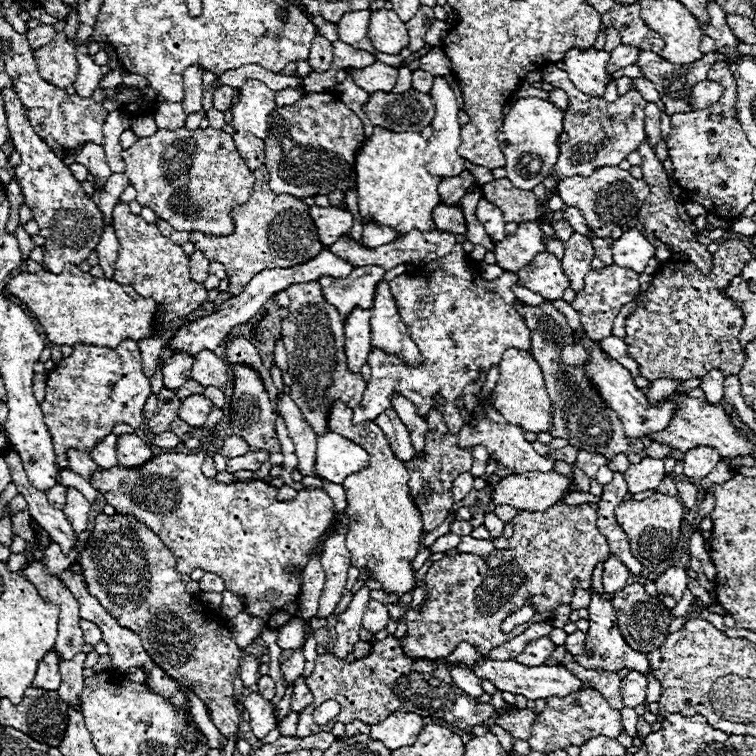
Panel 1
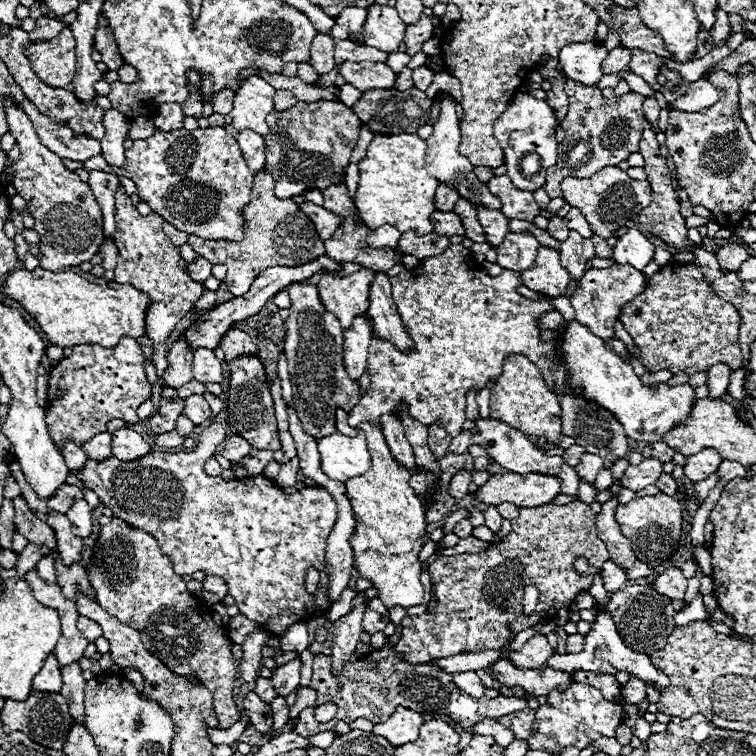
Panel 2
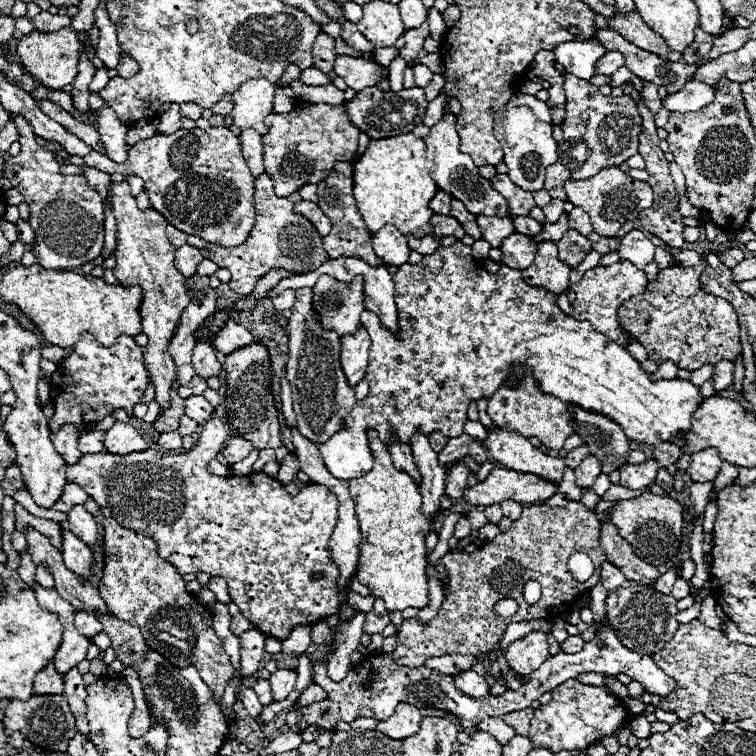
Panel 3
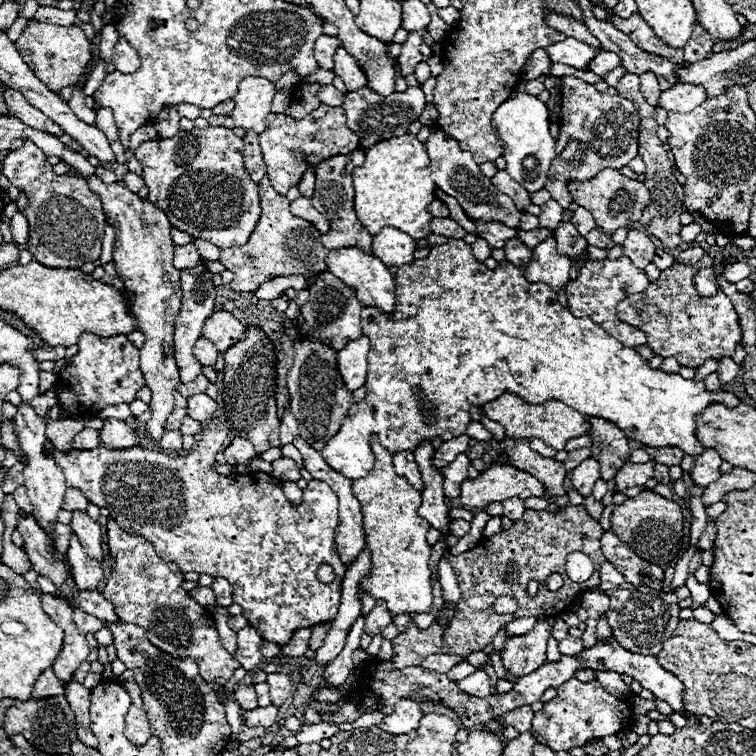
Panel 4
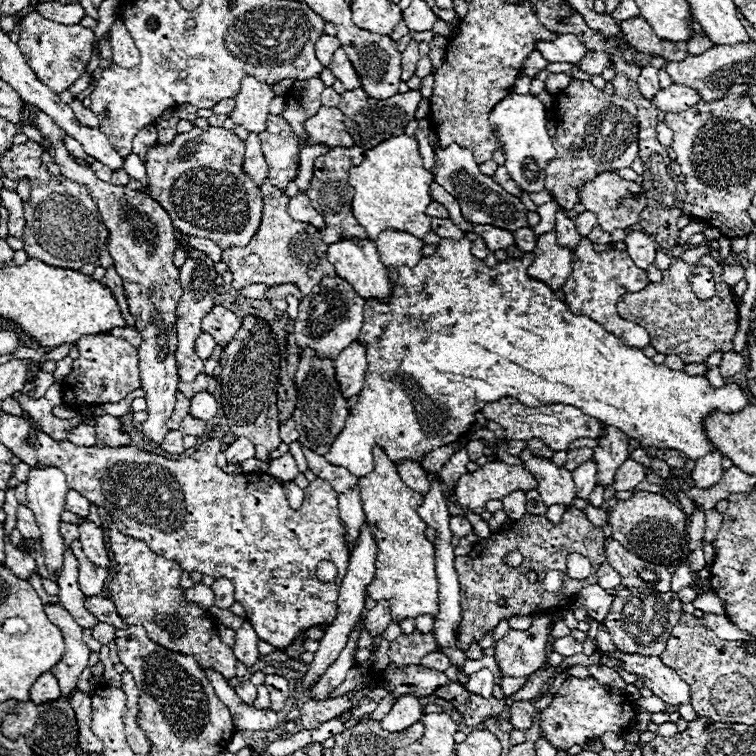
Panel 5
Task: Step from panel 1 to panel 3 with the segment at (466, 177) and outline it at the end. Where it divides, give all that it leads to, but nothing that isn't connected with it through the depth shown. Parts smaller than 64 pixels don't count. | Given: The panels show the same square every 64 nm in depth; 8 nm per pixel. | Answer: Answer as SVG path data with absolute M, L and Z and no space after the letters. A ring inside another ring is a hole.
M438 190L436 198L432 198L432 202L430 202L430 210L434 214L450 214L450 200L452 200L450 194Z

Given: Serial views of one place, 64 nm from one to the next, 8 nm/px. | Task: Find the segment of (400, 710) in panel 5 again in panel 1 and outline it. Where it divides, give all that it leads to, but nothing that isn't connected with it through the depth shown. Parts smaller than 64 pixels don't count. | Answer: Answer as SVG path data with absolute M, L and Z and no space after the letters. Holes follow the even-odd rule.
M396 710L384 722L378 722L370 728L370 736L384 742L388 750L396 750L402 746L412 746L424 726L424 718L418 714Z

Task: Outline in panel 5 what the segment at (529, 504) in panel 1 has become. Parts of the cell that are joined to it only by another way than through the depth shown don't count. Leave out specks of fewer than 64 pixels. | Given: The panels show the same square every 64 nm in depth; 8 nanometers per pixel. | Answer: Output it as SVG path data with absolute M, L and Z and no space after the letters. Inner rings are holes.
M488 462L474 472L466 472L454 486L454 498L462 508L484 508L488 500L502 500L512 490L536 490L536 478L522 466Z

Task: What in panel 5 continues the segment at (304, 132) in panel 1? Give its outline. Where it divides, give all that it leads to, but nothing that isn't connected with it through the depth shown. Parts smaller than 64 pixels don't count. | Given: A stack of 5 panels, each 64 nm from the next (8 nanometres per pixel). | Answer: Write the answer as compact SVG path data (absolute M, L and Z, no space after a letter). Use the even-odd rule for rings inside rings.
M322 106L318 114L314 114L312 120L306 124L306 130L312 142L328 142L330 148L354 144L352 136L344 128L344 116L338 108ZM268 116L266 130L258 134L260 144L268 162L268 180L274 186L284 190L288 182L292 182L298 174L298 136L292 134L290 124L282 116Z

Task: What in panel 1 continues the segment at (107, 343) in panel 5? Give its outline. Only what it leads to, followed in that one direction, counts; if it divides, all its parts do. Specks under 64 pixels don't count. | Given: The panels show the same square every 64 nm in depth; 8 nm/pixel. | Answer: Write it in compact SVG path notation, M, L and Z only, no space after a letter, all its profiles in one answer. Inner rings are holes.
M122 340L116 348L76 344L72 356L62 358L54 366L54 370L48 372L46 398L40 404L40 408L44 410L44 424L48 426L48 432L52 434L52 444L56 446L56 454L60 454L60 466L68 468L68 458L66 458L68 446L76 446L78 450L88 452L92 446L96 446L96 442L100 442L100 438L112 432L112 426L116 422L124 422L124 424L130 424L132 428L140 428L144 422L142 408L150 392L152 392L150 380L142 372L140 348L134 340Z

